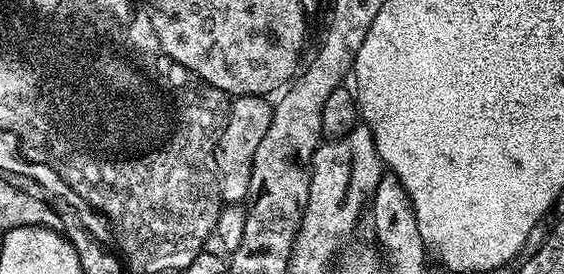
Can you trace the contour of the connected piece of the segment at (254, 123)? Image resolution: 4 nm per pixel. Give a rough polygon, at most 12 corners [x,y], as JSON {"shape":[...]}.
{"shape":[[264,96],[233,97],[215,167],[225,205],[250,196],[255,150],[271,127]]}

